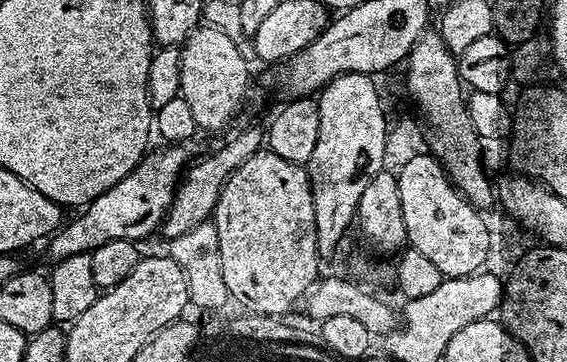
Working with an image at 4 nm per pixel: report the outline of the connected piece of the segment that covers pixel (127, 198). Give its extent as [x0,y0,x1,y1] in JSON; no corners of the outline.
[49,146,187,261]

